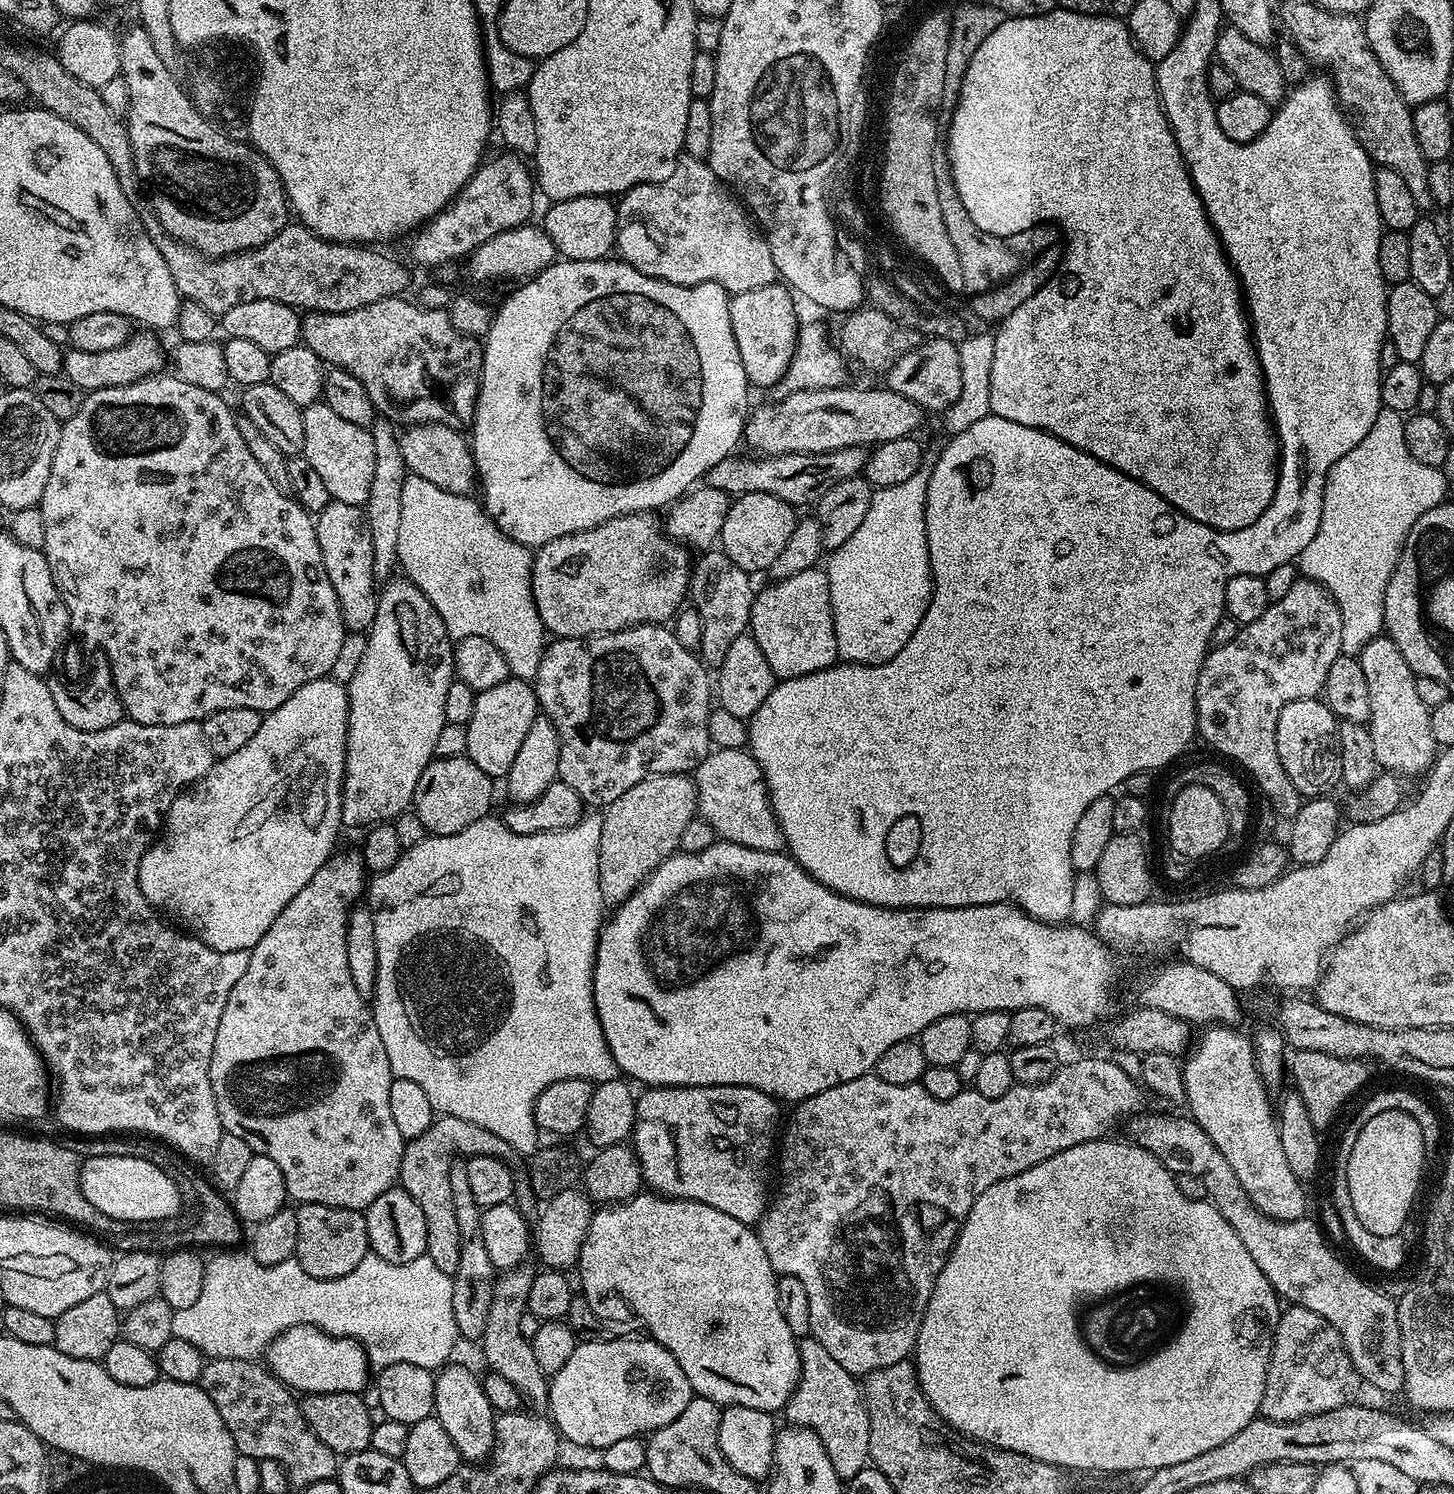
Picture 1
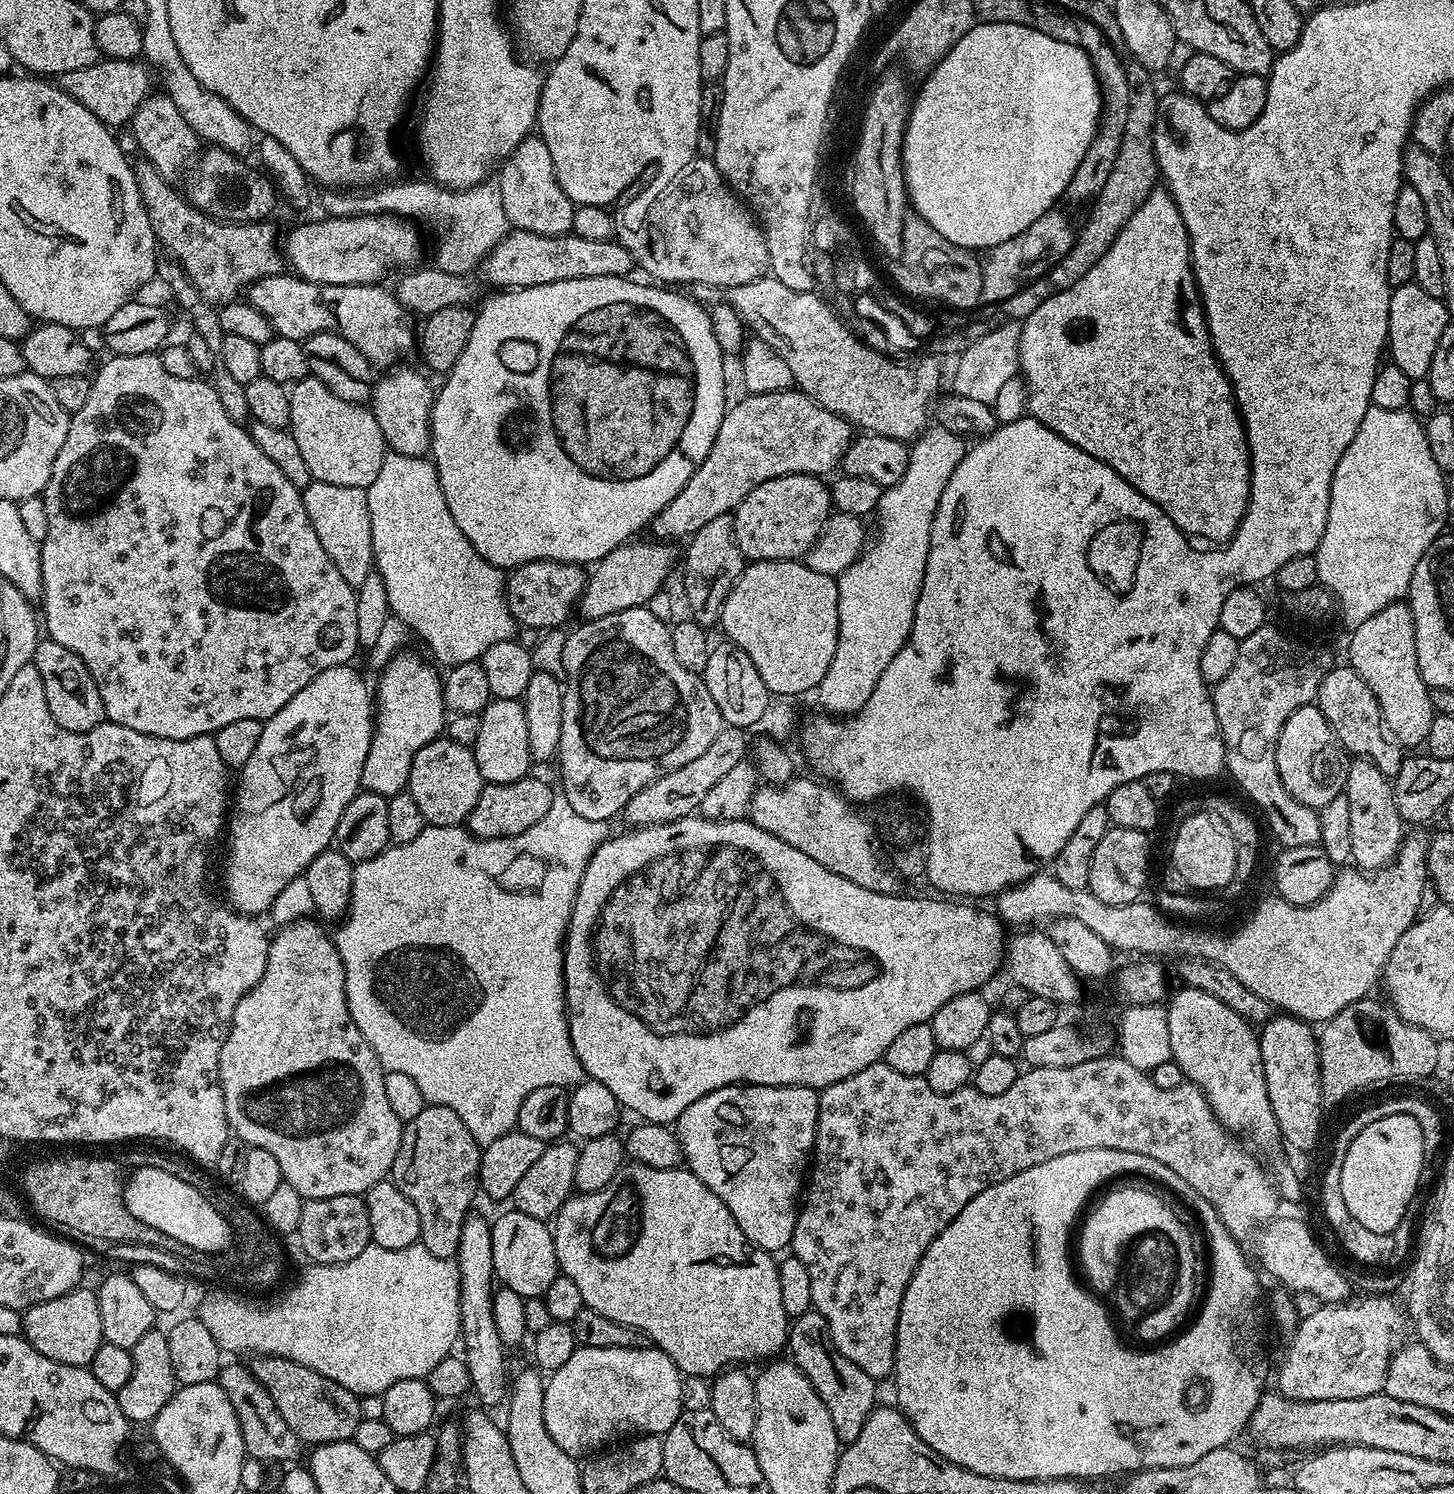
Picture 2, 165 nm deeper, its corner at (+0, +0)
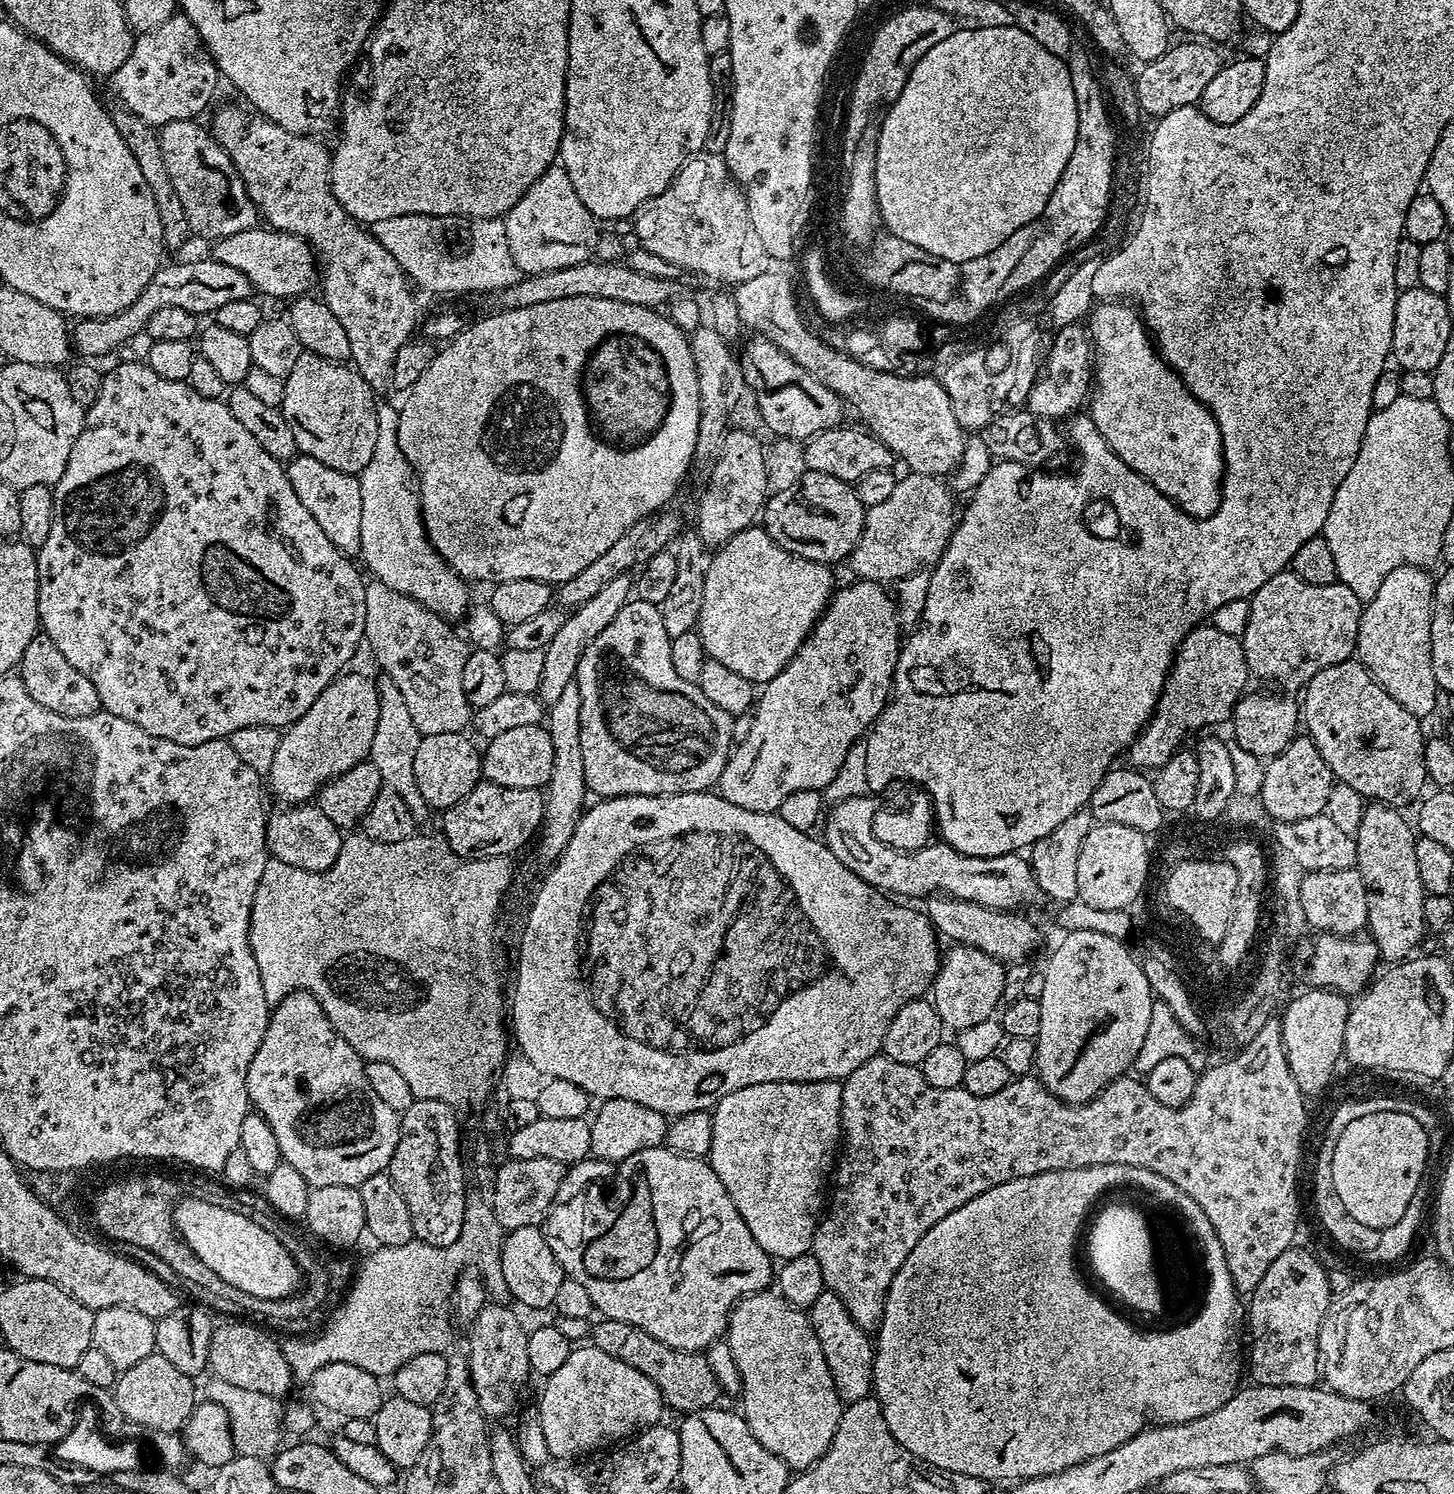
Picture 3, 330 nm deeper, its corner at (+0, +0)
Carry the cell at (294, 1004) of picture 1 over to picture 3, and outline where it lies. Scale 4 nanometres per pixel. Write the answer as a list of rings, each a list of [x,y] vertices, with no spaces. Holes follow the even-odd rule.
[[[291,992],[286,998],[282,998],[280,1004],[271,1009],[266,1034],[262,1038],[262,1046],[258,1046],[258,1054],[254,1054],[254,1062],[250,1062],[250,1070],[246,1074],[248,1102],[254,1109],[255,1115],[266,1118],[266,1122],[270,1122],[270,1130],[274,1130],[274,1138],[278,1138],[281,1161],[294,1166],[294,1170],[298,1170],[298,1174],[302,1174],[302,1178],[306,1178],[309,1189],[322,1186],[359,1188],[362,1182],[366,1182],[366,1178],[385,1171],[390,1158],[394,1158],[394,1146],[398,1146],[400,1137],[401,1113],[390,1110],[390,1106],[386,1106],[386,1102],[382,1102],[382,1098],[378,1098],[378,1094],[374,1094],[374,1090],[370,1087],[370,1078],[366,1078],[365,1063],[364,1057],[358,1054],[358,1050],[354,1050],[354,1046],[350,1046],[350,1042],[346,1042],[346,1038],[342,1038],[342,1034],[338,1034],[334,1030],[330,1018],[326,1018],[322,1006],[308,992]]]

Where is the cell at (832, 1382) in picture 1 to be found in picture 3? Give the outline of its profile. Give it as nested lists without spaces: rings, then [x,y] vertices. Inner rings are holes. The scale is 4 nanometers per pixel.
[[[827,1290],[818,1294],[814,1306],[807,1309],[806,1315],[814,1334],[818,1334],[822,1358],[826,1358],[826,1366],[830,1366],[830,1378],[834,1378],[836,1393],[841,1401],[851,1402],[869,1395],[872,1392],[873,1337],[864,1332],[854,1318],[850,1318],[850,1310],[842,1306],[842,1298]]]

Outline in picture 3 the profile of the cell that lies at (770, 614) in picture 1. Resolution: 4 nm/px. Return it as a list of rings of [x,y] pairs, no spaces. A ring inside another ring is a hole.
[[[760,526],[734,534],[727,542],[719,545],[711,557],[698,623],[705,657],[722,662],[722,666],[742,674],[742,678],[751,680],[753,685],[763,686],[791,662],[828,607],[834,591],[833,569],[829,565],[810,562],[782,550],[782,546],[778,546],[778,542],[774,542],[774,538],[770,538],[770,534],[766,534]]]

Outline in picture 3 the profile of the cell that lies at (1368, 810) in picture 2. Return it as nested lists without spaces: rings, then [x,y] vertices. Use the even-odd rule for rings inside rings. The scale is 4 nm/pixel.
[[[1369,803],[1354,837],[1356,842],[1355,869],[1366,886],[1366,910],[1370,939],[1375,942],[1379,959],[1399,962],[1409,959],[1426,935],[1423,918],[1425,898],[1422,878],[1418,878],[1416,857],[1417,833],[1399,816],[1395,807]]]

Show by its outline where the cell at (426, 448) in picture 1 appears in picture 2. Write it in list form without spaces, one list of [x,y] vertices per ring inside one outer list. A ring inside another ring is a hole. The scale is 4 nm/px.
[[[396,366],[385,371],[384,376],[372,385],[370,407],[384,435],[385,445],[391,451],[407,456],[429,455],[432,447],[432,401],[434,388],[428,385],[429,377],[423,371]]]

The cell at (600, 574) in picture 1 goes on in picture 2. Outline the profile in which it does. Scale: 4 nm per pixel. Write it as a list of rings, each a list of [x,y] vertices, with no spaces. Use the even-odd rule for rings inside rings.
[[[557,560],[526,562],[507,573],[504,597],[508,600],[510,614],[520,628],[538,627],[553,630],[559,624],[566,623],[571,612],[573,615],[574,609],[580,603],[585,579],[585,569],[578,564]]]

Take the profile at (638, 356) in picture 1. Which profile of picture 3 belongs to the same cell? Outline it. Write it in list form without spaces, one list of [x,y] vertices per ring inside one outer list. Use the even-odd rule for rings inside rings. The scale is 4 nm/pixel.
[[[558,298],[554,302],[541,302],[538,305],[527,306],[525,309],[506,309],[496,310],[493,316],[484,316],[481,320],[476,320],[465,326],[450,342],[445,343],[437,351],[436,356],[426,366],[426,374],[414,382],[414,386],[407,389],[404,405],[399,405],[398,411],[398,444],[402,454],[407,458],[408,464],[412,468],[415,479],[418,481],[418,491],[420,494],[420,513],[424,515],[424,528],[428,531],[428,540],[436,547],[436,553],[448,563],[450,568],[456,571],[465,581],[485,580],[488,586],[495,586],[502,582],[514,582],[514,578],[530,578],[538,582],[558,586],[578,570],[586,570],[590,562],[595,562],[601,554],[606,554],[622,534],[635,526],[639,520],[645,516],[659,513],[665,507],[664,504],[680,488],[680,479],[688,472],[688,467],[693,467],[693,456],[695,454],[695,442],[698,437],[699,420],[699,390],[698,390],[698,371],[695,369],[694,354],[689,344],[689,337],[677,326],[674,321],[669,320],[663,311],[646,306],[634,306],[630,302],[614,302],[610,298]]]

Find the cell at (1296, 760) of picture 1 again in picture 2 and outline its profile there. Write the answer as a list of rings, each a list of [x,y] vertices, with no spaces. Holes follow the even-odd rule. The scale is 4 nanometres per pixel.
[[[1311,703],[1294,710],[1294,714],[1286,718],[1282,734],[1278,734],[1276,761],[1282,786],[1286,786],[1286,790],[1290,790],[1290,794],[1298,802],[1319,810],[1326,806],[1326,802],[1334,802],[1334,798],[1343,793],[1350,753],[1334,734],[1330,722],[1326,722],[1320,707]]]

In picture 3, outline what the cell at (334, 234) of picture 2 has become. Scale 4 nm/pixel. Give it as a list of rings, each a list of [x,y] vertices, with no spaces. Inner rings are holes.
[[[257,226],[250,230],[242,230],[242,234],[230,234],[230,238],[222,238],[211,245],[211,259],[226,262],[226,266],[234,266],[234,270],[242,270],[246,278],[250,278],[253,289],[257,293],[265,292],[268,296],[288,296],[295,298],[309,291],[312,283],[318,280],[318,257],[312,248],[300,236],[289,232],[278,232],[267,226]]]

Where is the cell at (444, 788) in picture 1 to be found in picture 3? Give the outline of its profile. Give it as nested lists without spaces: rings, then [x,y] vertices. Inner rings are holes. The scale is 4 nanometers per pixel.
[[[464,732],[421,735],[418,751],[414,753],[414,778],[418,781],[418,790],[422,790],[422,798],[426,798],[429,809],[446,810],[462,802],[462,798],[466,798],[466,794],[470,794],[470,790],[474,790],[474,786],[480,783],[482,752],[466,737]]]

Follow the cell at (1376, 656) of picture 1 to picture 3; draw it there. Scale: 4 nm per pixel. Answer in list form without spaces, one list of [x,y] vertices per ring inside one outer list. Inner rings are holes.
[[[1398,566],[1382,578],[1378,594],[1363,605],[1358,624],[1355,659],[1410,714],[1427,718],[1436,708],[1438,689],[1432,669],[1430,622],[1432,621],[1432,590],[1434,576],[1429,569]]]

